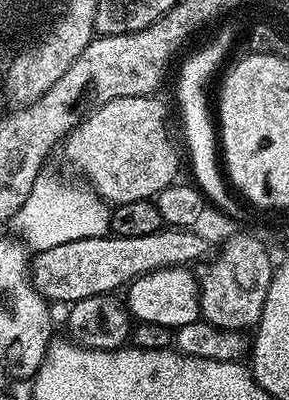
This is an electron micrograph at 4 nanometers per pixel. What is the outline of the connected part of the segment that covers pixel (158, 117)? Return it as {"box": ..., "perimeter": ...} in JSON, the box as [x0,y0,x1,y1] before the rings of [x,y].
{"box":[62,95,182,206],"perimeter":[[[160,95],[110,99],[110,103],[98,107],[72,128],[62,142],[62,150],[64,149],[65,159],[89,181],[85,182],[92,192],[98,194],[101,201],[107,201],[109,206],[150,201],[181,176],[182,153],[177,138],[176,141],[172,138],[172,129],[174,133],[173,122],[172,125],[168,122],[168,105]]]}

